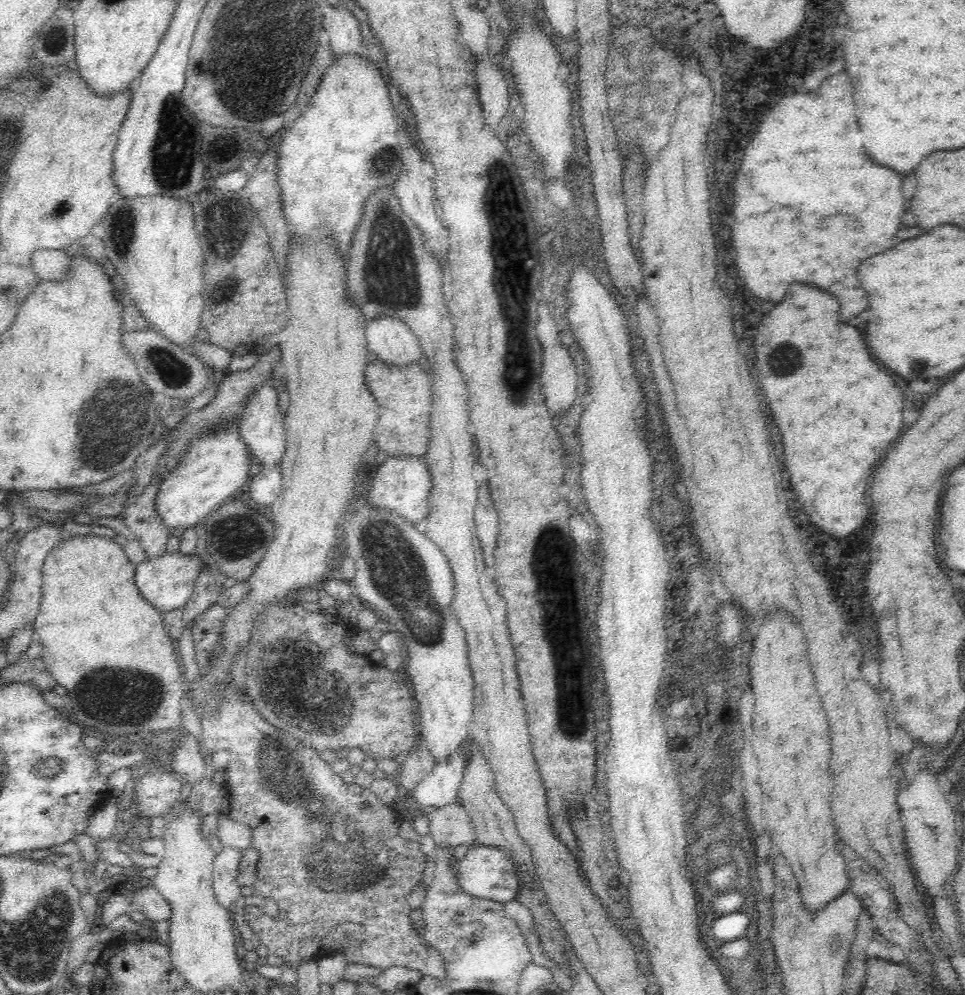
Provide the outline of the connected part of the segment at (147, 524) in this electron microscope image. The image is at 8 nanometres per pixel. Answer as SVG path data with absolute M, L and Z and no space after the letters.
M160 484L148 485L122 514L123 522L132 531L133 538L143 546L146 559L162 556L168 544L169 532L154 509L154 496L158 494Z

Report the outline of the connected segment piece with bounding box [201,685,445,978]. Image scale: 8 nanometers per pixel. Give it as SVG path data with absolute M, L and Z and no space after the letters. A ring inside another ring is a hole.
M230 686L224 692L224 704L220 705L220 712L216 718L206 718L202 720L202 742L204 748L210 754L216 751L229 751L230 759L228 768L225 768L223 778L226 780L222 784L227 792L228 798L225 803L225 810L231 820L248 826L252 831L252 840L250 840L250 848L258 851L258 864L256 880L253 884L254 895L272 898L278 904L280 913L276 918L270 918L262 914L262 918L258 920L258 924L254 926L254 932L258 935L261 944L268 947L270 955L280 956L286 961L286 965L290 965L296 969L303 961L318 960L321 955L329 953L343 954L350 963L366 964L366 966L374 966L374 968L390 968L391 966L401 966L412 970L419 970L423 975L428 975L433 978L442 978L445 974L445 964L442 955L432 949L426 941L424 941L421 927L414 926L410 922L410 908L407 896L414 890L416 885L419 885L422 879L422 872L427 864L427 858L422 850L420 843L412 840L404 840L398 835L400 823L403 818L396 817L395 811L391 806L386 807L381 803L372 789L364 789L354 782L347 784L342 781L340 775L333 773L330 766L321 760L321 754L312 748L306 748L304 744L295 740L293 736L289 736L286 731L272 727L260 714L255 710L249 698L241 698L240 694L234 690L234 686ZM368 802L368 808L362 809L360 806Z

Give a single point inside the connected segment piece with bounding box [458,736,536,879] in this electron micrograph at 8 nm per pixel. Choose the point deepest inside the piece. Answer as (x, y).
(494, 824)

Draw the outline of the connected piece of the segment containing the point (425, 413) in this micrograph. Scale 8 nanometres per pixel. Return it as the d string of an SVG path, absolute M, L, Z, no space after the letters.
M376 360L365 366L364 385L378 403L373 442L379 450L392 457L424 458L429 445L429 416L432 410L430 376L422 371L418 363L400 367Z

